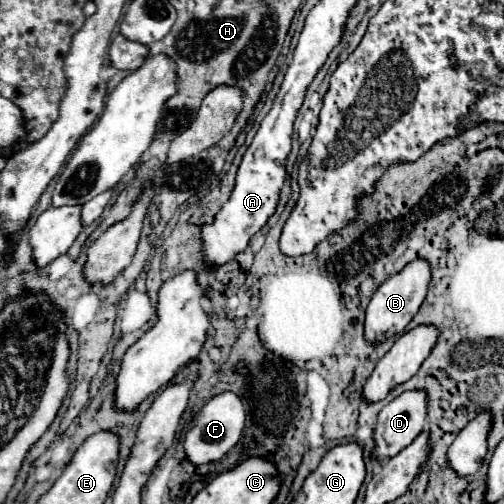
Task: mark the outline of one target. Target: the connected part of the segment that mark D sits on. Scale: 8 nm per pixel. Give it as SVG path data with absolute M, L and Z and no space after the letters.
M404 391L388 403L376 419L374 427L374 461L384 461L408 447L426 425L426 393Z

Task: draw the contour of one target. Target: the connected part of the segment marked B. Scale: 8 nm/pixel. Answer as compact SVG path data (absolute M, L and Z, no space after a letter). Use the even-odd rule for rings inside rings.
M422 259L408 263L398 275L392 275L388 281L384 281L378 287L378 291L372 295L372 299L366 307L366 321L364 321L366 341L376 345L398 333L404 333L406 325L412 321L412 317L416 315L416 311L420 309L420 305L426 297L428 283L430 283L430 265Z

